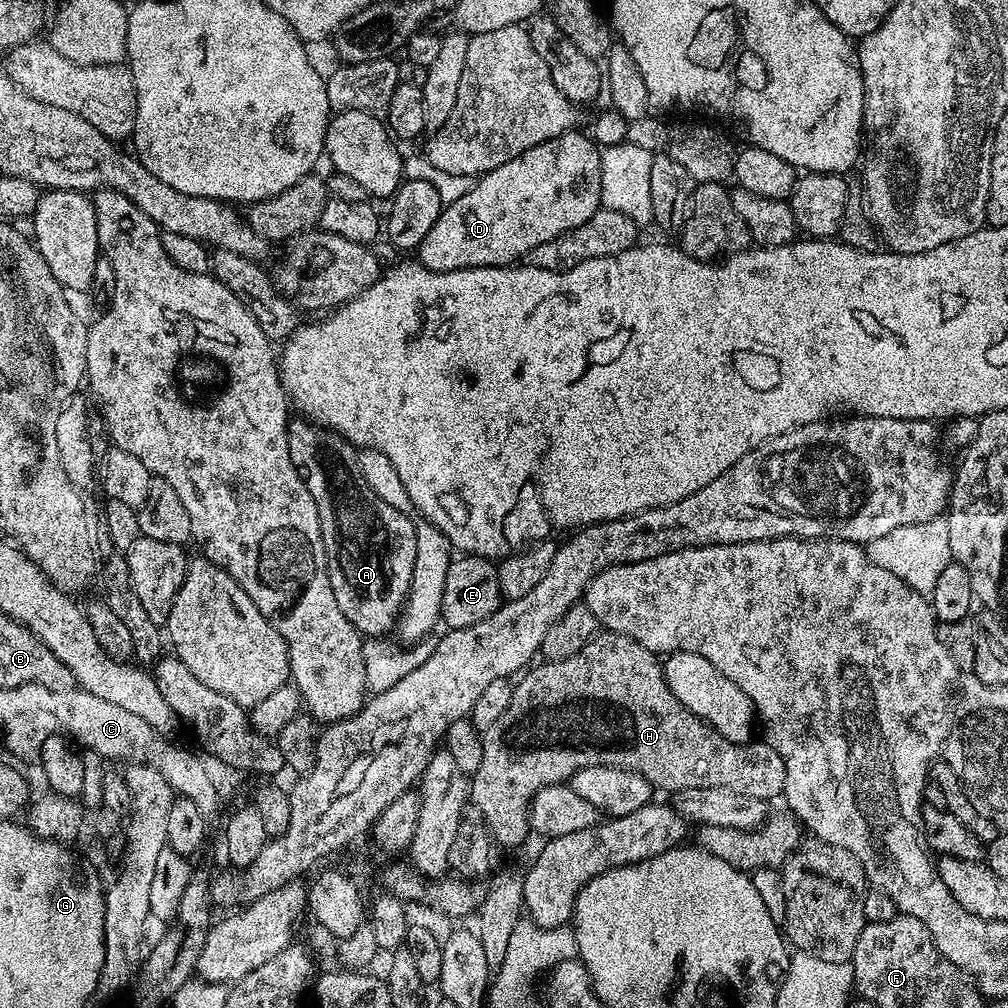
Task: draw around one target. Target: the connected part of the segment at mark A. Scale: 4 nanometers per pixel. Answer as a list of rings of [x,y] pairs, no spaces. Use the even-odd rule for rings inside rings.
[[[296,418],[288,425],[288,445],[290,458],[306,486],[314,506],[318,506],[318,522],[322,530],[324,553],[328,559],[330,590],[338,602],[338,610],[346,614],[356,631],[368,638],[380,638],[397,627],[404,604],[408,601],[408,591],[414,578],[416,565],[417,525],[404,512],[399,512],[388,500],[383,500],[368,485],[360,464],[356,461],[357,449],[339,436],[337,432],[321,428],[311,420]]]

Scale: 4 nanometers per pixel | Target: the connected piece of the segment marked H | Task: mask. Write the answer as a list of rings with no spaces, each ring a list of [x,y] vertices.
[[[604,630],[593,636],[589,644],[582,646],[582,650],[578,650],[578,654],[574,654],[574,658],[550,660],[538,664],[529,667],[515,681],[510,706],[506,706],[506,714],[502,714],[502,718],[498,718],[498,722],[494,722],[494,726],[490,726],[490,730],[482,733],[484,738],[482,742],[482,763],[470,778],[471,807],[474,806],[480,811],[477,812],[479,819],[484,821],[497,845],[505,844],[508,848],[518,847],[527,836],[530,836],[528,810],[532,807],[532,800],[538,794],[538,790],[542,790],[546,786],[571,781],[572,776],[586,766],[605,764],[606,766],[629,768],[638,774],[642,774],[642,778],[651,782],[653,789],[660,791],[661,788],[665,794],[671,794],[678,790],[694,790],[695,788],[721,788],[722,790],[734,790],[734,794],[746,794],[750,798],[769,802],[775,801],[775,796],[777,798],[783,797],[784,787],[786,786],[786,762],[782,762],[782,754],[778,754],[778,750],[774,750],[766,742],[759,742],[760,744],[756,744],[757,742],[747,744],[730,742],[730,738],[718,734],[718,730],[714,730],[705,720],[698,718],[690,710],[686,710],[686,706],[682,706],[682,702],[678,702],[678,698],[674,698],[674,694],[666,682],[661,657],[657,653],[646,650],[646,646],[642,646],[634,638],[626,638],[626,634]]]

